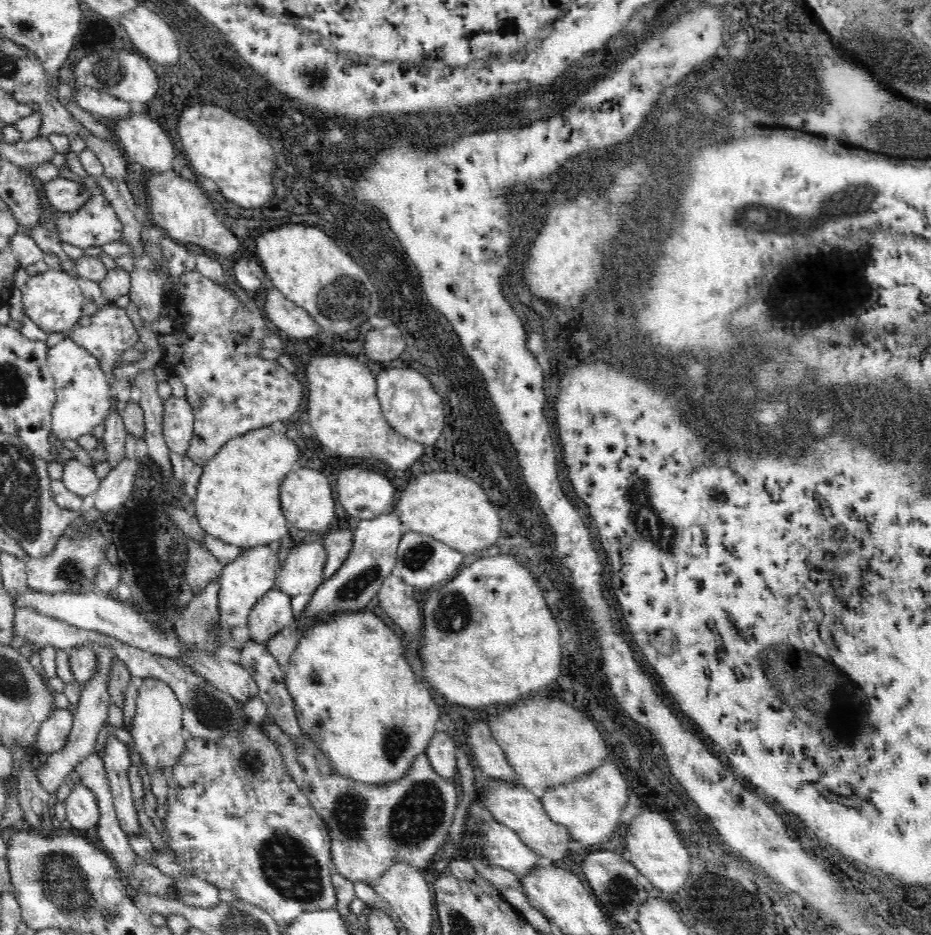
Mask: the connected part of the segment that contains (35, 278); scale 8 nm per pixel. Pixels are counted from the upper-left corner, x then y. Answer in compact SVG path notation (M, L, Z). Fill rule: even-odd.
M62 269L32 274L20 289L25 314L48 333L72 328L80 321L81 314L84 314L82 311L84 296L81 286L77 279Z

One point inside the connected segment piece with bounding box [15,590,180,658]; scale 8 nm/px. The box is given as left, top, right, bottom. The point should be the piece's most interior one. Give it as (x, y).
(107, 615)

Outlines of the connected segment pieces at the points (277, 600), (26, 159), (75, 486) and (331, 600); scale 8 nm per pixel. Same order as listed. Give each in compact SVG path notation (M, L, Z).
M272 588L258 598L252 606L247 624L250 638L264 643L278 630L295 624L291 608L291 597L280 588Z
M44 136L30 138L30 140L20 138L14 144L2 146L1 152L15 164L28 168L30 172L34 172L38 166L42 166L46 162L52 163L52 159L57 153L54 144Z
M76 457L64 462L62 480L68 489L83 497L95 494L101 484L95 465L84 463Z
M395 509L374 518L360 520L353 531L353 547L342 568L312 594L306 608L307 614L338 613L346 610L362 610L370 606L370 600L379 593L386 575L395 570L397 550L404 521Z

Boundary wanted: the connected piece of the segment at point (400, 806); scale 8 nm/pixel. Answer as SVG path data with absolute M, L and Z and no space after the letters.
M261 723L259 731L276 747L291 779L306 795L315 813L326 823L331 838L331 869L348 883L356 885L362 882L374 888L378 886L378 880L396 866L406 865L424 870L439 857L454 822L453 814L456 814L460 801L460 785L457 778L451 779L438 773L426 753L414 755L404 774L398 778L376 784L339 771L322 746L304 729L300 728L298 736L292 736L276 723Z

